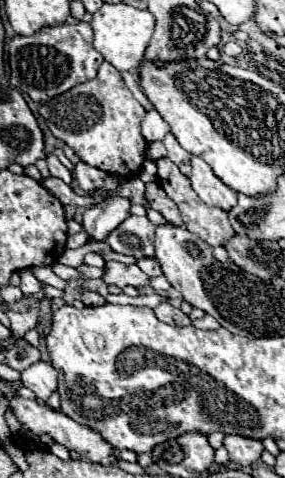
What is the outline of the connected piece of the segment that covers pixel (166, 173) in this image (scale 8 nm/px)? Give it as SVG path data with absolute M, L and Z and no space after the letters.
M158 159L156 161L158 165L158 183L160 187L168 193L168 197L178 205L180 213L182 213L182 219L184 219L184 225L188 227L188 231L196 233L200 239L204 239L208 245L222 245L224 241L228 241L228 237L234 235L234 229L230 225L230 219L228 219L228 213L220 207L212 207L212 205L206 205L204 201L200 201L188 181L186 175L182 175L178 171L178 167L170 161L170 159Z

